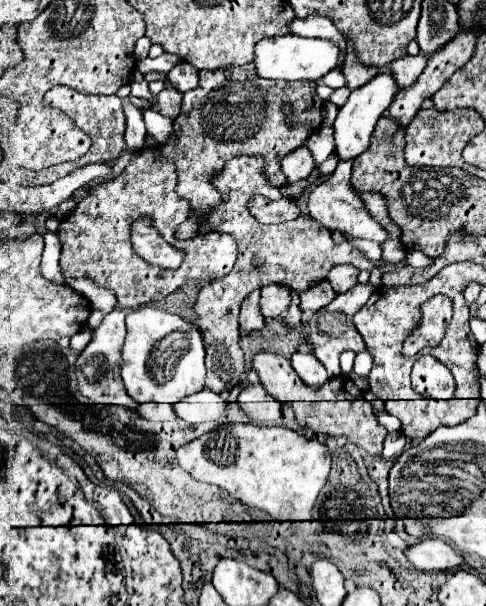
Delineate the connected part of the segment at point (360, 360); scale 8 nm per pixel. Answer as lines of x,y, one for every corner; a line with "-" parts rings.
364,350
360,354
356,354
356,362
354,362
354,368
350,372
350,376
360,376
360,378
366,378
370,374
370,368
372,368
372,356

